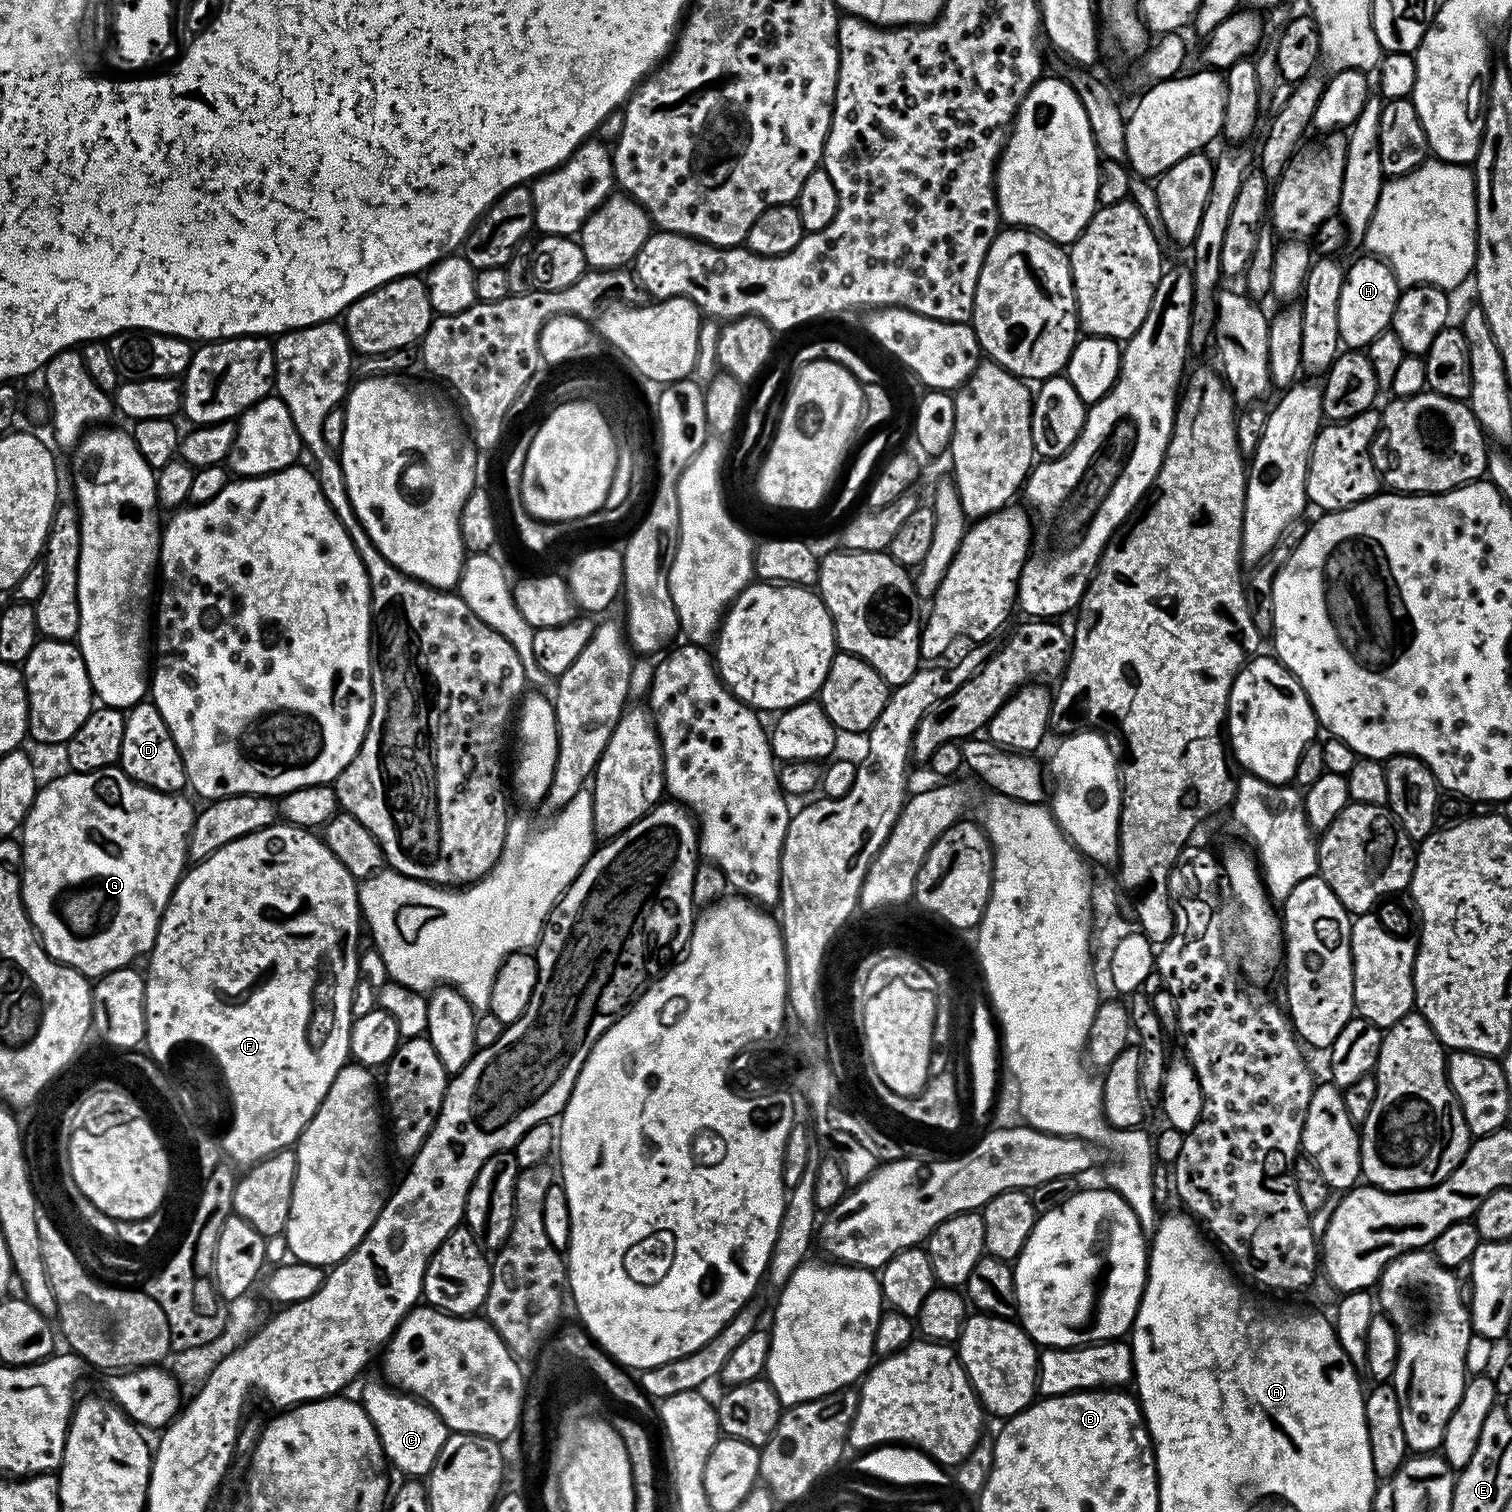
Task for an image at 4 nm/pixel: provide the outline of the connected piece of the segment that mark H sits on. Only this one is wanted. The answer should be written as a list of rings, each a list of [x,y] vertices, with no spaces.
[[[1368,254],[1365,260],[1356,260],[1347,265],[1344,285],[1338,298],[1338,330],[1340,342],[1348,350],[1367,349],[1378,334],[1389,331],[1396,300],[1402,291],[1396,282],[1396,275],[1383,260]]]

